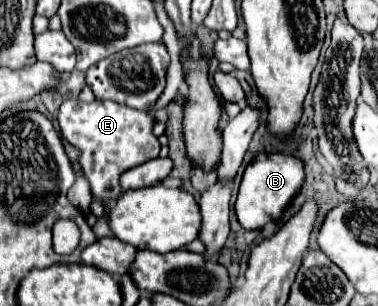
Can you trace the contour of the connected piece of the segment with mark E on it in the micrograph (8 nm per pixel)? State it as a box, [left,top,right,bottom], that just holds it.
[58,99,160,199]

